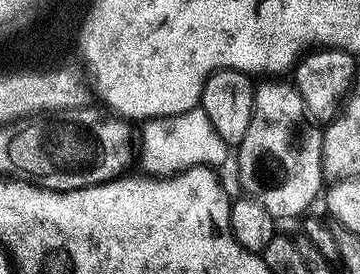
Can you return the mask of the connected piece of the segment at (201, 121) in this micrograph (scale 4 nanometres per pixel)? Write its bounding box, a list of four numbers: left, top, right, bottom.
[140,109,228,177]

